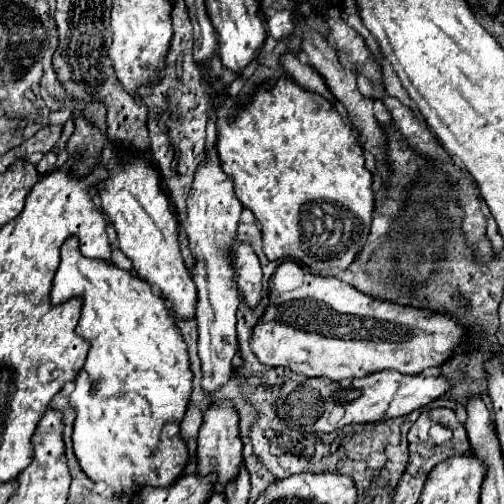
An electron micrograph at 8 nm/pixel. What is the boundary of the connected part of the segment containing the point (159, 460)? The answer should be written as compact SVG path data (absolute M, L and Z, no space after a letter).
M77 236L67 238L61 246L61 264L53 278L51 304L63 304L71 298L81 298L83 302L81 320L75 332L79 332L91 346L87 362L75 378L75 390L69 396L69 404L75 410L73 452L83 472L91 480L105 480L119 496L125 496L131 484L171 484L187 462L187 448L179 436L179 424L187 410L193 374L189 370L187 344L177 332L165 300L129 270L99 258L83 256Z

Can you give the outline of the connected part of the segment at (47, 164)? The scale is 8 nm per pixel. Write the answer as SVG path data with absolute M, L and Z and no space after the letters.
M55 152L45 154L43 160L37 164L37 172L39 172L41 176L45 176L47 172L51 172L51 170L55 170L55 168L57 168L57 154L55 154Z

